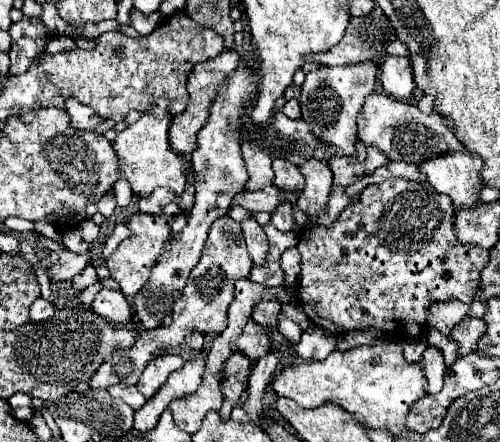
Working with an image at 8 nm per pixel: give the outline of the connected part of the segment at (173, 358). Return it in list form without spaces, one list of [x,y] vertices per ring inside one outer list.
[[[158,352],[154,356],[154,360],[148,362],[146,370],[142,372],[136,388],[144,394],[144,396],[154,396],[156,390],[166,382],[166,378],[176,372],[178,368],[184,366],[182,356],[174,354],[174,352]]]

